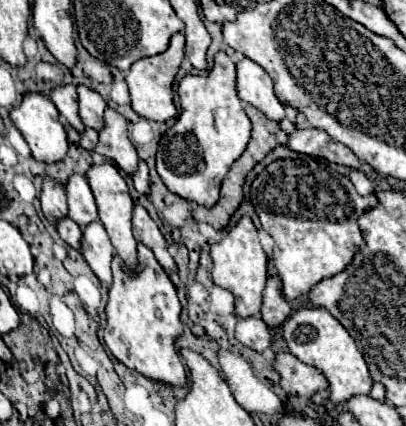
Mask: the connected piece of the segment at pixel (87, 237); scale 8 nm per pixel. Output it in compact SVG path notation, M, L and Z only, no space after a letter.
M90 223L88 227L82 227L84 239L82 239L82 255L90 269L96 273L96 277L104 285L112 285L112 257L116 249L112 247L112 241L108 239L108 233L104 231L102 223Z

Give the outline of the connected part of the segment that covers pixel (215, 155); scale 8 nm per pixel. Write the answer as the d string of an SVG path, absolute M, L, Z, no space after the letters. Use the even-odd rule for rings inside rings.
M218 53L214 57L214 67L208 71L208 75L186 75L180 81L178 87L180 93L180 117L172 129L164 133L158 145L158 155L156 155L156 169L158 175L162 177L164 185L180 195L186 201L196 201L198 205L204 207L214 207L220 199L220 185L224 175L230 171L232 163L244 153L244 147L248 145L248 139L252 135L252 123L242 107L240 97L236 95L236 65L230 61L226 53Z

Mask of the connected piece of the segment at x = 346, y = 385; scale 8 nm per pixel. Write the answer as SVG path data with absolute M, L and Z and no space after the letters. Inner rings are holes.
M322 307L298 309L296 313L292 313L282 325L282 335L292 355L296 355L306 365L316 367L328 379L328 399L332 403L346 403L356 395L370 393L372 379L364 363L364 355L360 355L354 339L342 327L342 323Z

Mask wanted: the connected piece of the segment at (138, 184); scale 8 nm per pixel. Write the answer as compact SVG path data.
M144 161L140 163L140 167L138 167L138 171L132 175L132 179L134 179L134 187L136 187L136 191L138 191L140 195L148 195L148 193L150 193L150 175L148 175L148 167L146 167Z

